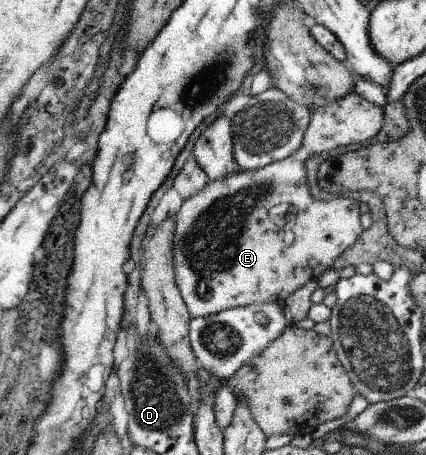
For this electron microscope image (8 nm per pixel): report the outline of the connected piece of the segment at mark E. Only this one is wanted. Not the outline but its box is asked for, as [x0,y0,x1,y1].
[174,91,384,318]

